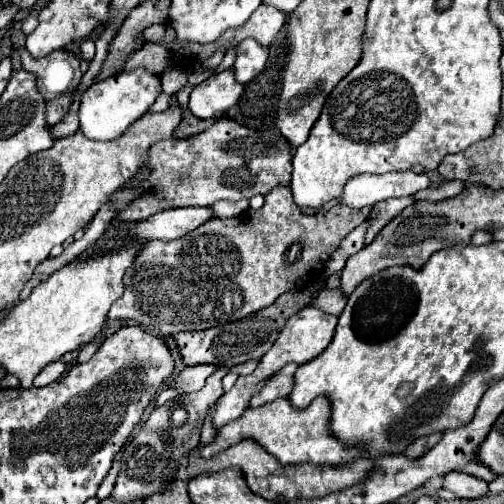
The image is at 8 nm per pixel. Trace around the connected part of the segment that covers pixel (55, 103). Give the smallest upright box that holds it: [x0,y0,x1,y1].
[44,95,72,125]

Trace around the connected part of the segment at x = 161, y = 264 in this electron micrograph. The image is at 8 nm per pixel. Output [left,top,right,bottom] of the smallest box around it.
[110,185,372,337]

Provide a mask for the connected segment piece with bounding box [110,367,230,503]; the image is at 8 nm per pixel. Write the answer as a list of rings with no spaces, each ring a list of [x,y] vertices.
[[[220,367],[214,375],[210,375],[210,379],[206,381],[206,385],[200,391],[194,391],[190,395],[180,395],[180,397],[164,403],[162,407],[152,409],[148,421],[138,427],[132,441],[128,445],[124,445],[124,449],[122,449],[120,473],[118,473],[114,491],[110,495],[110,499],[114,503],[130,503],[134,499],[142,499],[142,497],[148,497],[148,495],[164,489],[168,477],[174,473],[174,469],[178,465],[178,459],[186,451],[190,451],[194,445],[198,445],[200,427],[204,423],[206,409],[210,407],[210,403],[218,401],[220,395],[224,393],[220,381],[228,371],[230,371],[228,367]]]

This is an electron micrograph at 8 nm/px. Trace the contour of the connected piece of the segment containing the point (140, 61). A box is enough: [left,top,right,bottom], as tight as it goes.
[122,43,170,75]

